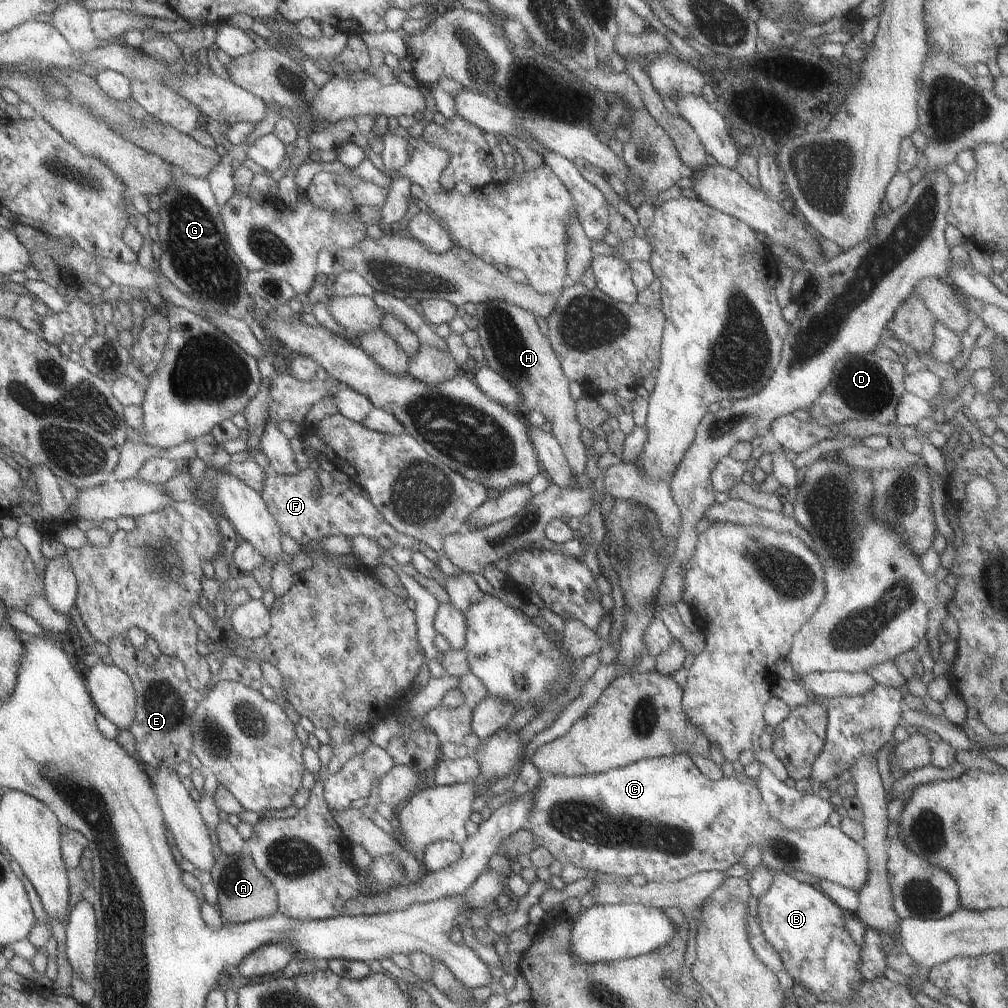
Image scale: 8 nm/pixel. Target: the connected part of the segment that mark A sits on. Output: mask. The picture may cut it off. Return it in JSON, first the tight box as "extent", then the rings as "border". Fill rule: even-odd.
{"extent":[210,850,277,923],"border":[[[245,850],[237,856],[220,854],[210,870],[210,883],[217,892],[216,908],[223,923],[244,923],[253,919],[267,918],[277,912],[276,892],[273,885],[253,866],[251,856]]]}

